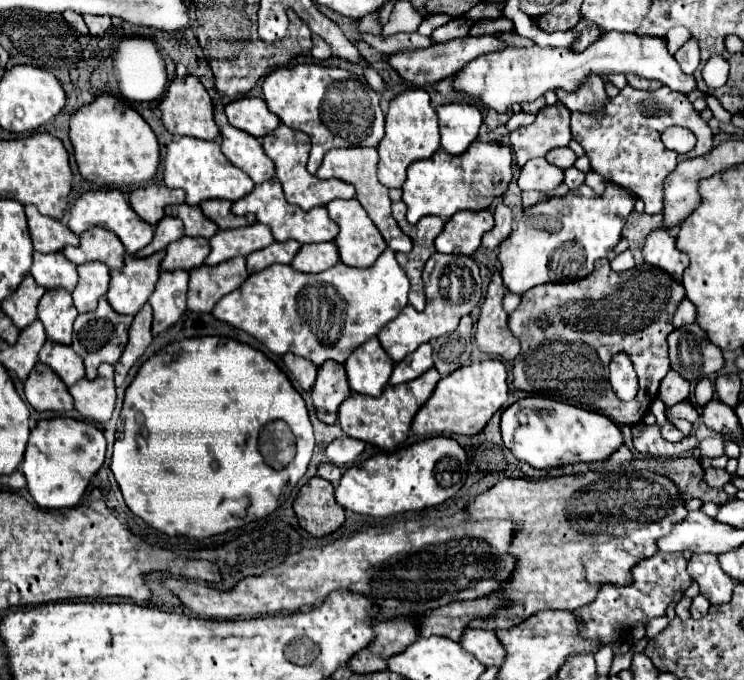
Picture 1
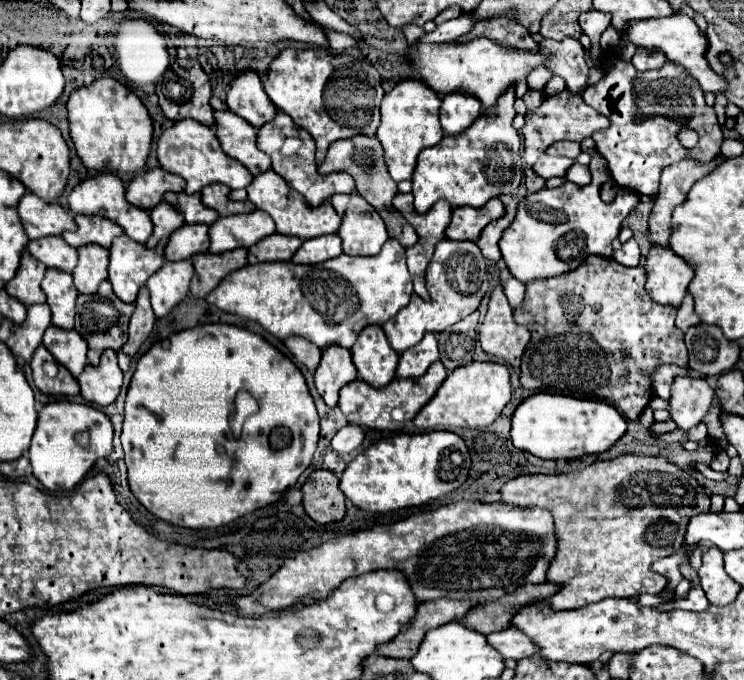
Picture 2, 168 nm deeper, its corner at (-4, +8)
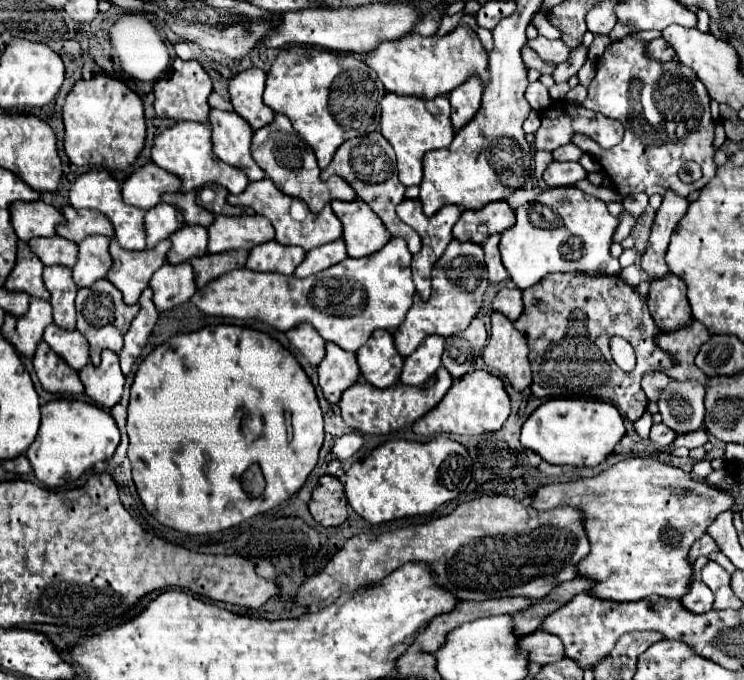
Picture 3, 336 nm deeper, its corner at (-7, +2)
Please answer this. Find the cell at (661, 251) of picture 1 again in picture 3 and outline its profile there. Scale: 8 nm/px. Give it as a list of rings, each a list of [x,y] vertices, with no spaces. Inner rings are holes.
[[[675,274],[663,280],[651,280],[647,306],[661,332],[675,332],[691,326],[693,318],[687,302],[687,286]]]

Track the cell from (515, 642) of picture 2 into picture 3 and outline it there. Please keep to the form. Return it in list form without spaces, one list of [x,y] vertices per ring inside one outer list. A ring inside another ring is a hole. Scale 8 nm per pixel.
[[[537,630],[537,632],[521,638],[521,648],[527,648],[529,660],[539,662],[539,664],[551,664],[551,662],[565,658],[563,642],[559,640],[559,636],[547,632],[547,630]]]

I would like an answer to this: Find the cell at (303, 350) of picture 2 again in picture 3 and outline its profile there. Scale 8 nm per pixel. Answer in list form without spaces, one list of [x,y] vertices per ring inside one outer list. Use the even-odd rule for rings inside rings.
[[[299,324],[295,328],[291,328],[287,332],[287,338],[291,340],[291,344],[301,350],[305,354],[305,358],[317,366],[323,356],[325,356],[325,340],[319,336],[319,332],[315,328],[311,328],[311,324]]]

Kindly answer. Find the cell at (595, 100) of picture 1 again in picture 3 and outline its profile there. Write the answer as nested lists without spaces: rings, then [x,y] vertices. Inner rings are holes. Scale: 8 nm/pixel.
[[[537,36],[527,42],[531,50],[535,50],[543,60],[551,60],[553,64],[561,64],[569,58],[569,48],[563,44],[563,40],[547,40],[543,36]]]

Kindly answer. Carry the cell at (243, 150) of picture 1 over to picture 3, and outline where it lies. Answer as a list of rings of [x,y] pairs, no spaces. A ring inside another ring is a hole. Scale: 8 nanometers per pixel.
[[[211,110],[209,114],[209,124],[211,124],[211,142],[213,142],[213,152],[219,160],[227,162],[229,166],[235,166],[247,174],[247,178],[253,180],[263,180],[265,174],[263,170],[255,164],[251,158],[251,136],[253,130],[235,112],[223,112],[223,110]]]

